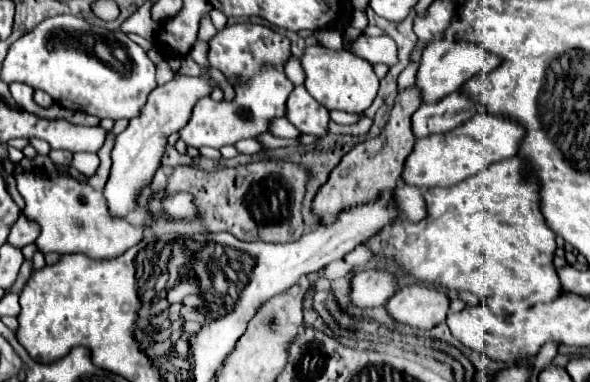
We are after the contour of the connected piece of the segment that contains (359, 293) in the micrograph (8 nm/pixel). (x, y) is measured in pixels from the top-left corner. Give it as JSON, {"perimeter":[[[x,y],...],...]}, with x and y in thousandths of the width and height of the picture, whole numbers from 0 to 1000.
{"perimeter":[[[617,707],[597,728],[597,791],[614,806],[647,801],[671,764],[671,723],[658,707]]]}

